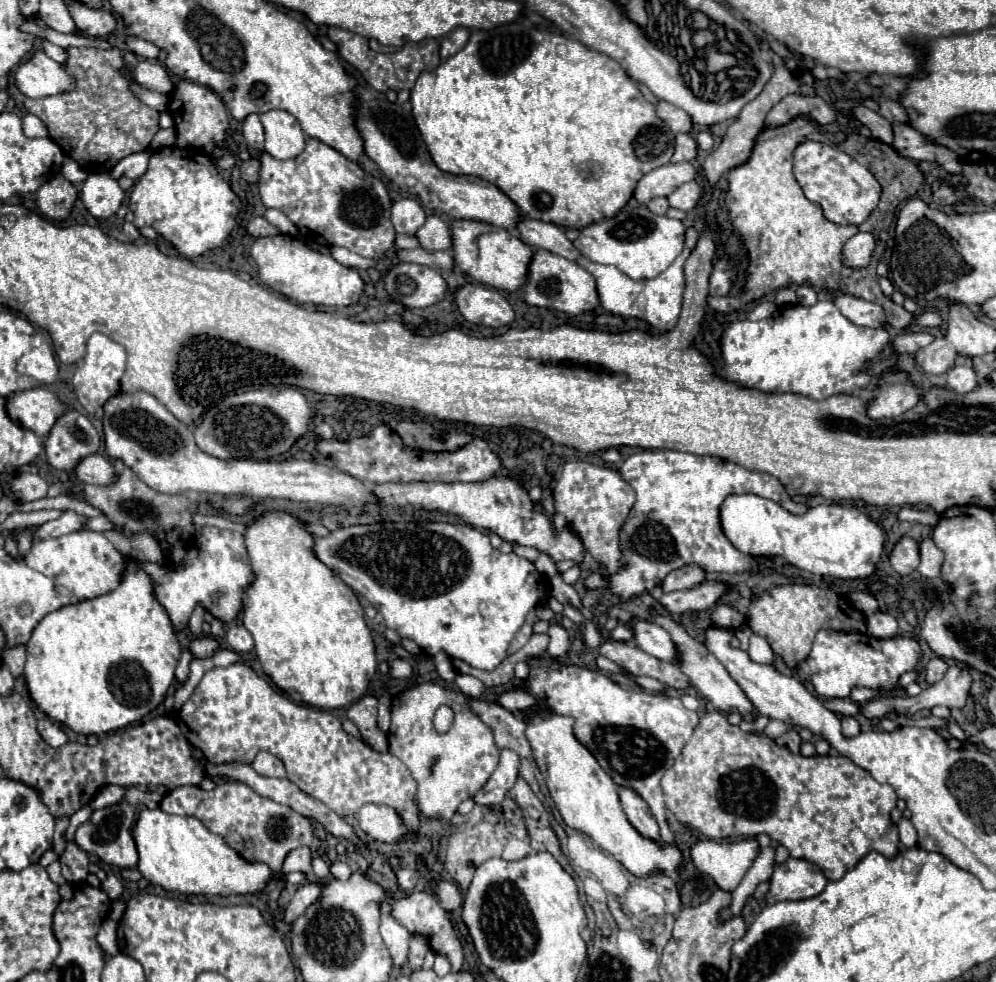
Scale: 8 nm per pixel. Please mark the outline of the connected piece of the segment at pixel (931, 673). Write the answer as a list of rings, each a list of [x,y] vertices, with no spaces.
[[[934,656],[934,658],[926,664],[926,682],[928,682],[928,684],[938,682],[938,680],[946,674],[946,670],[948,670],[948,664],[946,664],[942,658]]]

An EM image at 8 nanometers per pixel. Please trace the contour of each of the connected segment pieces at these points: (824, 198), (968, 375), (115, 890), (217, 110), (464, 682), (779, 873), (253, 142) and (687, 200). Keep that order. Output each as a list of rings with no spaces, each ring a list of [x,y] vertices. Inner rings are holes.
[[[802,142],[794,150],[794,176],[804,190],[804,196],[818,204],[824,212],[824,218],[838,226],[860,226],[870,212],[878,206],[880,184],[874,174],[850,158],[846,152],[840,152],[822,142]]]
[[[954,366],[948,372],[948,388],[952,388],[958,394],[968,394],[976,388],[976,374],[970,366]]]
[[[110,874],[104,882],[102,882],[102,890],[108,894],[108,898],[110,900],[116,900],[116,898],[120,898],[120,894],[122,894],[122,882],[114,876],[114,874]]]
[[[170,74],[174,90],[170,94],[168,100],[168,112],[174,118],[174,126],[176,126],[176,146],[184,148],[184,146],[194,146],[194,148],[202,148],[208,154],[214,154],[214,148],[224,144],[226,140],[226,130],[228,130],[228,112],[226,106],[222,104],[220,96],[212,90],[208,90],[208,86],[200,86],[182,78],[176,78],[174,74]]]
[[[458,674],[456,680],[454,680],[454,684],[456,684],[456,688],[458,688],[462,694],[466,694],[468,698],[480,698],[482,692],[484,692],[484,684],[482,684],[478,678],[474,678],[474,676]]]
[[[788,858],[784,864],[774,866],[766,902],[772,904],[780,900],[812,898],[820,894],[826,884],[828,884],[828,878],[822,874],[822,870],[816,864],[808,860]]]
[[[248,114],[248,118],[244,118],[244,122],[242,122],[242,130],[244,130],[244,138],[246,138],[248,146],[252,150],[262,152],[262,148],[264,148],[264,130],[262,130],[258,114]]]
[[[686,182],[668,196],[668,202],[672,208],[688,212],[698,204],[698,198],[700,198],[700,186],[696,182]]]

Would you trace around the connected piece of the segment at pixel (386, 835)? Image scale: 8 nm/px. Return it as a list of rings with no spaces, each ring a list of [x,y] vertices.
[[[366,804],[356,814],[360,828],[378,842],[396,844],[410,834],[410,828],[404,824],[400,814],[384,804]]]

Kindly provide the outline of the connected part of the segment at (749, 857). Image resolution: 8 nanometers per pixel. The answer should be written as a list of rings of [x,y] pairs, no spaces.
[[[754,838],[722,844],[716,840],[698,840],[690,846],[690,858],[694,866],[700,872],[712,876],[714,882],[728,892],[732,892],[742,882],[756,856],[758,842]]]

